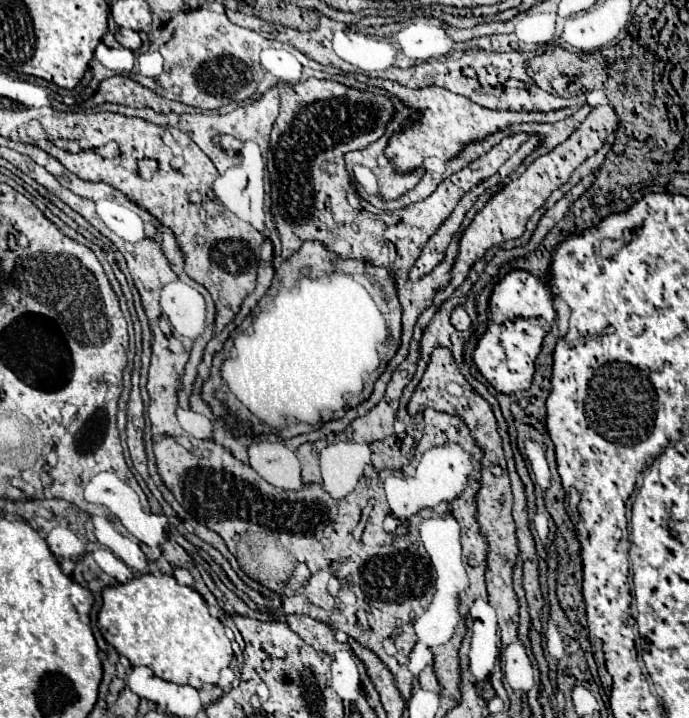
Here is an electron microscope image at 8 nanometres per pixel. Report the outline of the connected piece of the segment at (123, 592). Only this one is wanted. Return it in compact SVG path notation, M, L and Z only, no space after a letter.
M140 575L124 585L108 585L102 593L104 605L98 613L98 627L110 647L124 655L130 665L148 667L156 677L176 683L190 685L194 689L202 689L204 685L216 685L220 679L220 671L226 669L234 657L230 639L226 637L224 625L210 617L208 605L202 595L186 585L178 585L172 575Z

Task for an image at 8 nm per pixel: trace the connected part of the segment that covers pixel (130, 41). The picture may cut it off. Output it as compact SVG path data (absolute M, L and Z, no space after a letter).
M118 29L118 31L116 31L115 38L122 47L126 47L126 49L130 49L130 51L136 51L138 47L142 46L139 33L132 31L132 29Z

